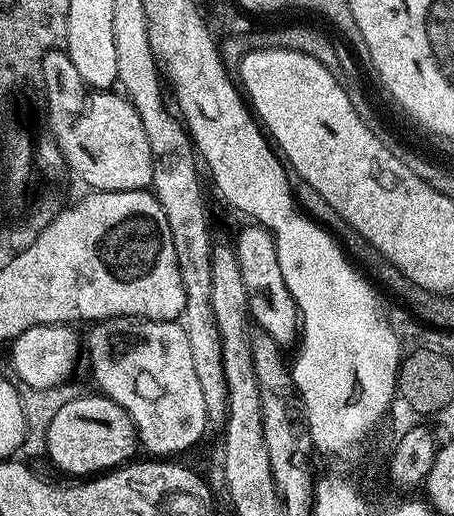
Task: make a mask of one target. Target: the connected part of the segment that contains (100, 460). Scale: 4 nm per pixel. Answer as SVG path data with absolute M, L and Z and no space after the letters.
M98 392L78 396L69 400L63 408L58 409L48 426L46 434L46 457L59 470L67 474L83 474L79 476L95 476L100 472L110 472L124 464L130 463L136 457L137 435L131 417L111 398L104 398Z

